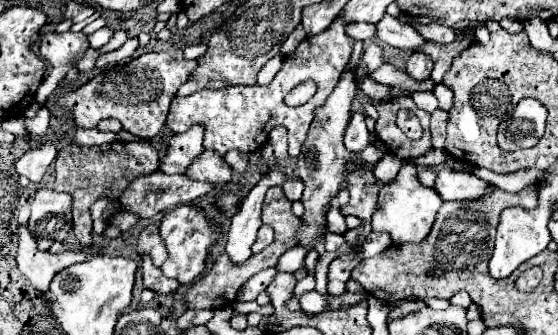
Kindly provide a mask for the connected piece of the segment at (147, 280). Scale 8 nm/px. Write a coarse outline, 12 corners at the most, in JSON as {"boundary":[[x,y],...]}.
{"boundary":[[142,256],[144,288],[172,294],[180,284]]}

